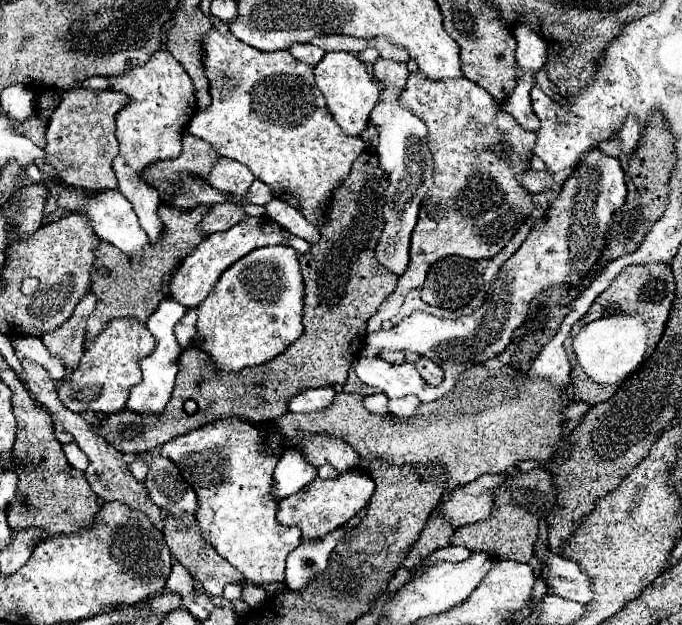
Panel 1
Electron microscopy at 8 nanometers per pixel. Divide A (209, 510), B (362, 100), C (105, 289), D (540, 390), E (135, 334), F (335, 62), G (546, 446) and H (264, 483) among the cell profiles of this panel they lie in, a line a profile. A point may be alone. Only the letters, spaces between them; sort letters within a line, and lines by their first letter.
A H
B F
C
D G
E

